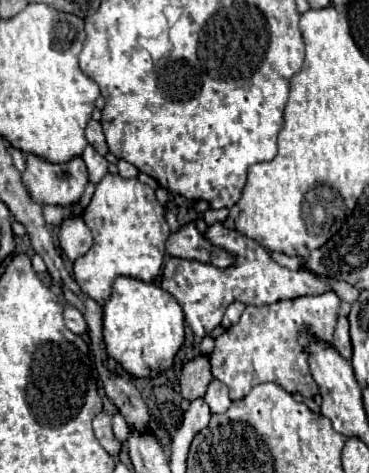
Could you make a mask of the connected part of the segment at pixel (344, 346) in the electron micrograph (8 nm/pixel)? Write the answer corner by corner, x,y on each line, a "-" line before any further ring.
340,317
340,319
338,319
332,345
334,345
334,349
336,349
346,361
352,359
352,343
350,343
350,335
348,335
348,319
346,319
346,317

